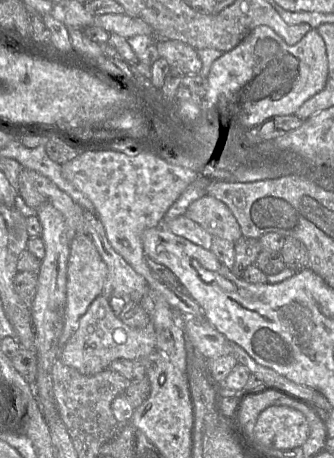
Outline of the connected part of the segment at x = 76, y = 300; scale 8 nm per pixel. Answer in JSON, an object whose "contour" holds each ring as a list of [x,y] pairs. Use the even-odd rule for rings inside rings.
{"contour":[[[88,234],[75,237],[70,243],[67,263],[66,302],[63,331],[59,339],[59,354],[62,347],[76,332],[79,320],[86,313],[90,304],[95,298],[102,295],[107,275],[108,268],[94,245],[92,238]]]}

